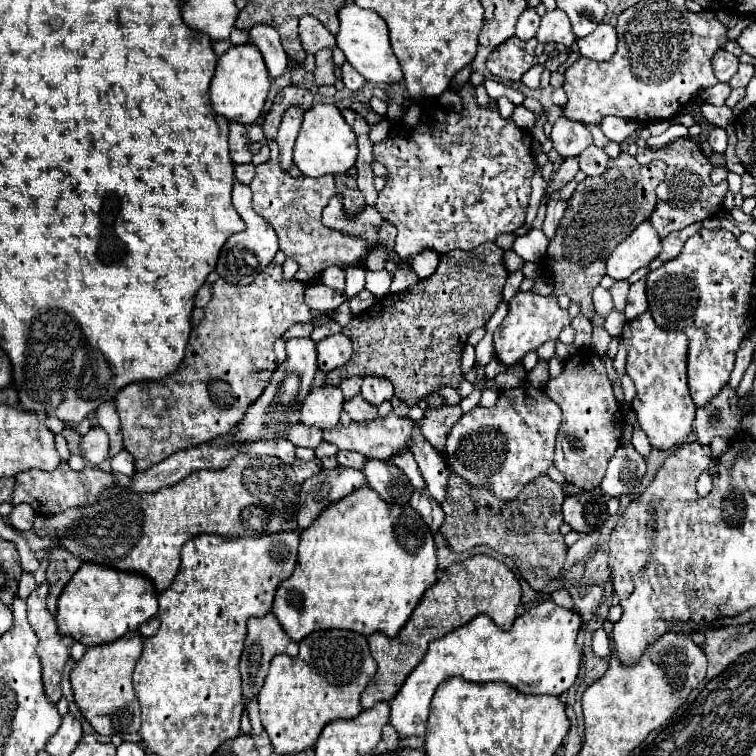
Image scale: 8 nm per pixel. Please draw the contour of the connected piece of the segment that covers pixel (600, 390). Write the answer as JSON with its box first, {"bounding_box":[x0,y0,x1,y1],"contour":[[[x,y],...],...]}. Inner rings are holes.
{"bounding_box":[546,348,624,490],"contour":[[[580,348],[565,360],[562,374],[546,384],[546,394],[562,408],[564,414],[560,434],[556,438],[554,466],[566,476],[568,484],[576,484],[586,490],[598,488],[608,460],[620,446],[624,420],[602,358],[592,350],[585,349],[582,352]]]}

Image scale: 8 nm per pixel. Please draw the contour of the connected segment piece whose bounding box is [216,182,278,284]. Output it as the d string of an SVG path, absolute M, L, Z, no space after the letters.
M240 182L234 184L232 204L234 204L236 212L240 214L240 218L246 222L246 230L238 232L238 234L234 234L234 236L230 236L226 240L226 244L224 244L222 252L220 252L218 264L216 264L216 272L226 282L248 284L256 272L260 272L262 268L266 268L272 262L274 254L278 252L278 238L276 238L274 228L270 224L266 224L266 220L252 210L252 192L250 192L250 188L246 184L240 184Z

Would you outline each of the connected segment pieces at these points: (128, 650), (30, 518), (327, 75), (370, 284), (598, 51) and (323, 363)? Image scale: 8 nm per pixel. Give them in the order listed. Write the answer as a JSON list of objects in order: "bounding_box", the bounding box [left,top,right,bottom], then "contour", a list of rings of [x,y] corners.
[{"bounding_box":[70,636,142,736],"contour":[[[122,636],[116,642],[90,646],[86,654],[74,664],[70,672],[74,700],[82,716],[92,724],[98,734],[114,736],[124,732],[136,732],[140,728],[140,706],[132,688],[132,672],[142,654],[142,636]]]},{"bounding_box":[10,504,34,532],"contour":[[[18,504],[18,506],[14,506],[14,510],[12,510],[12,514],[10,514],[10,524],[16,528],[16,530],[20,530],[20,532],[24,532],[24,530],[30,530],[32,528],[32,522],[34,522],[34,510],[28,506],[28,504]]]},{"bounding_box":[314,50,336,86],"contour":[[[320,50],[316,52],[316,70],[314,70],[314,84],[316,86],[334,86],[336,76],[334,76],[334,62],[332,62],[332,50]]]},{"bounding_box":[366,270,390,298],"contour":[[[368,270],[366,272],[366,290],[372,292],[376,298],[382,298],[390,292],[390,274],[386,270],[380,270],[380,272],[372,272]]]},{"bounding_box":[578,22,616,60],"contour":[[[602,22],[594,34],[588,34],[586,38],[578,40],[580,54],[590,60],[610,60],[616,52],[616,30],[614,26]]]},{"bounding_box":[318,334,352,372],"contour":[[[334,334],[318,342],[318,368],[322,372],[330,372],[346,364],[350,356],[352,356],[352,342],[344,334]]]}]

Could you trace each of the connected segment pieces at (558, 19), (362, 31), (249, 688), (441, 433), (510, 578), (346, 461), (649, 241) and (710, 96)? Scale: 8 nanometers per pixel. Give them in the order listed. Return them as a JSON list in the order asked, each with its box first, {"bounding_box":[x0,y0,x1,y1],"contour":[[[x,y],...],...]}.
[{"bounding_box":[536,8,576,50],"contour":[[[558,8],[552,10],[552,12],[546,12],[542,16],[542,22],[540,22],[540,28],[536,32],[536,38],[540,42],[540,46],[538,46],[540,50],[542,50],[542,46],[546,42],[556,42],[556,44],[564,44],[564,46],[572,46],[576,42],[566,12],[562,12]]]},{"bounding_box":[336,4,404,86],"contour":[[[350,4],[340,10],[338,20],[340,20],[340,30],[336,34],[336,44],[346,54],[346,62],[350,62],[368,82],[376,86],[390,86],[404,80],[402,68],[390,46],[388,26],[374,10],[364,10],[358,8],[356,4]]]},{"bounding_box":[240,614,298,704],"contour":[[[266,614],[264,618],[250,618],[248,620],[248,636],[246,636],[246,644],[244,644],[244,652],[240,658],[240,674],[242,674],[242,700],[244,704],[248,704],[252,698],[258,696],[264,678],[268,674],[268,666],[270,660],[276,654],[288,654],[288,656],[296,656],[298,654],[298,644],[294,640],[290,640],[286,636],[286,632],[282,630],[280,622],[276,620],[274,614]]]},{"bounding_box":[418,404,462,450],"contour":[[[444,404],[440,408],[428,408],[424,418],[418,422],[418,426],[422,428],[422,436],[426,436],[426,440],[440,450],[446,442],[446,434],[450,432],[452,424],[462,416],[462,408],[458,404]]]},{"bounding_box":[362,554,522,708],"contour":[[[476,554],[464,562],[456,562],[450,568],[446,568],[444,574],[438,578],[438,582],[424,592],[410,620],[398,632],[396,638],[388,638],[386,634],[380,632],[368,638],[372,658],[378,664],[378,672],[362,692],[362,708],[372,708],[376,702],[382,700],[386,702],[392,700],[400,690],[400,686],[404,684],[406,676],[424,658],[428,644],[434,638],[442,638],[454,628],[464,626],[474,616],[488,614],[502,630],[510,630],[518,616],[520,600],[522,600],[522,590],[520,584],[516,582],[516,576],[504,562],[496,558]]]},{"bounding_box":[338,452,366,470],"contour":[[[338,452],[338,464],[340,466],[346,466],[346,468],[358,468],[358,470],[362,470],[362,464],[366,464],[366,458],[362,456],[362,454],[358,454],[358,452]]]},{"bounding_box":[606,222,660,280],"contour":[[[642,222],[610,254],[606,262],[608,276],[614,280],[628,280],[638,268],[648,266],[658,254],[660,254],[658,232],[650,226],[650,222]]]},{"bounding_box":[700,82,730,106],"contour":[[[718,82],[714,88],[706,88],[700,96],[706,100],[706,102],[710,102],[710,104],[714,104],[714,106],[722,106],[724,102],[726,102],[726,98],[730,96],[730,84],[722,84],[722,82]]]}]

